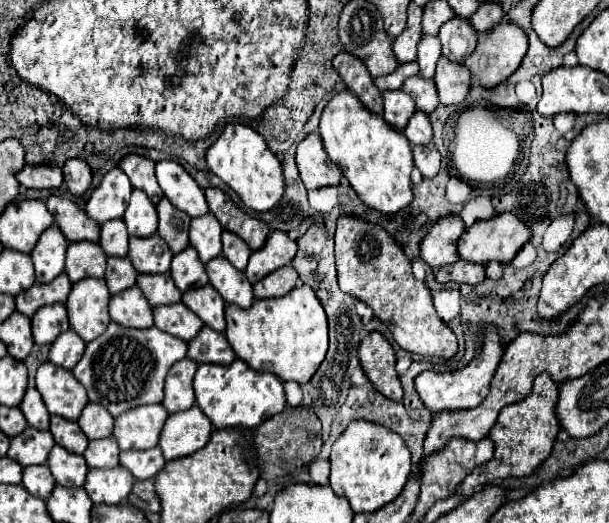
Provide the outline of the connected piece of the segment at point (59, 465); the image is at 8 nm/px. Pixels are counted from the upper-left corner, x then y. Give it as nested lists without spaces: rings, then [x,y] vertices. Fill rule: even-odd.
[[[54,445],[48,455],[48,467],[56,479],[56,483],[64,487],[80,487],[84,485],[88,465],[82,455],[76,455],[72,451],[64,451],[64,447]]]

